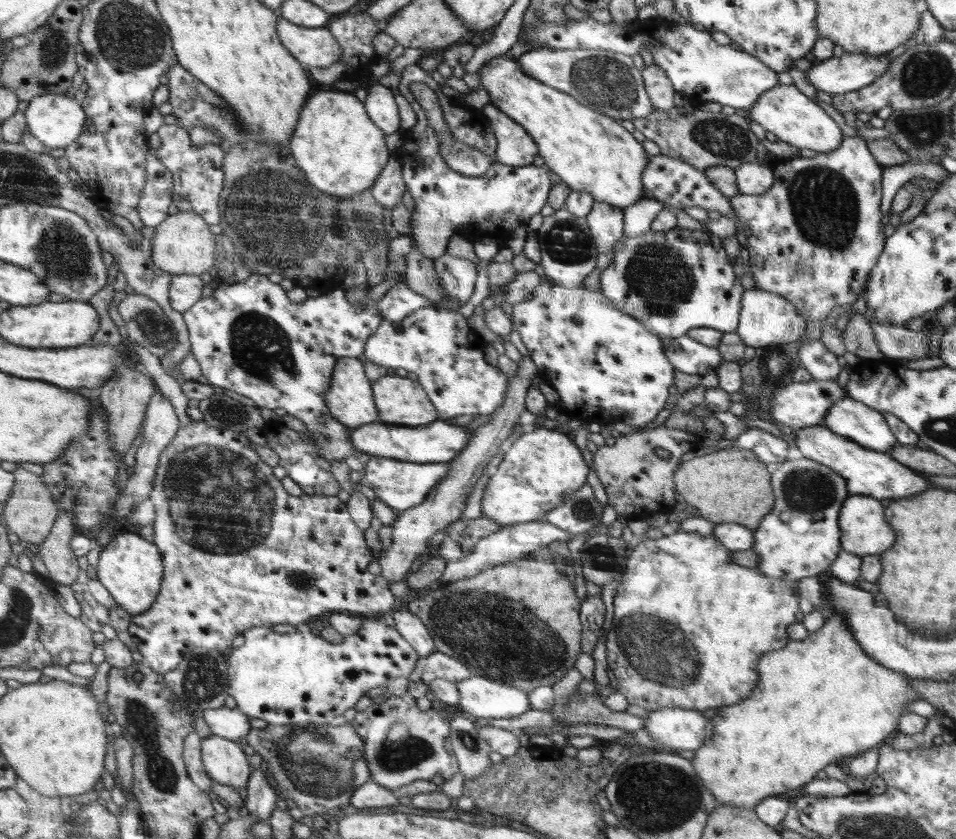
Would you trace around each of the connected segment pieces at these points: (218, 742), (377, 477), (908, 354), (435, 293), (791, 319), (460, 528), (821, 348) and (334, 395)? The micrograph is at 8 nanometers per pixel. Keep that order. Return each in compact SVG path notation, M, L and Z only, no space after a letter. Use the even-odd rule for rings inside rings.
M213 734L204 739L202 750L208 775L217 783L236 788L247 786L250 766L239 741Z
M372 455L365 466L362 480L374 490L377 500L381 500L393 510L398 510L399 513L404 513L405 510L421 505L448 476L449 470L450 463L447 462L408 462Z
M869 321L881 358L896 361L898 364L905 360L926 357L928 344L928 330L915 332L906 326L891 325L878 321Z
M412 248L406 253L405 278L407 286L414 292L425 295L431 301L442 301L446 294L437 280L433 261Z
M754 288L746 290L743 303L740 324L735 332L740 335L747 346L752 346L760 351L788 344L788 342L801 341L801 338L805 336L808 320L789 299L782 297L782 295Z
M486 517L458 519L448 525L447 537L461 543L464 554L467 554L472 552L481 538L502 530L502 527L500 523Z
M822 339L801 341L798 358L812 379L836 379L841 371L838 356L824 345Z
M342 358L342 362L336 362L336 366L338 374L334 374L334 386L330 386L330 394L326 396L326 402L330 402L330 413L352 430L379 421L380 411L373 394L373 381L364 376L365 364L362 364L362 360Z

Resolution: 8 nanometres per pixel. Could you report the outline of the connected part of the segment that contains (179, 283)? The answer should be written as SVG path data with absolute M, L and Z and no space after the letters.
M182 274L173 276L171 287L172 306L181 313L188 313L203 298L206 282L198 274Z

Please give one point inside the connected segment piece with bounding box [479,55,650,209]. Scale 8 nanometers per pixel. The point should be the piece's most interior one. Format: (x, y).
(590, 152)

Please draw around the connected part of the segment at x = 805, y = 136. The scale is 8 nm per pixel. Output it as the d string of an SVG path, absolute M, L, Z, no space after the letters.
M778 84L766 92L757 104L750 108L750 118L761 124L765 130L773 132L778 140L798 149L828 153L839 149L845 141L840 126L794 84Z

